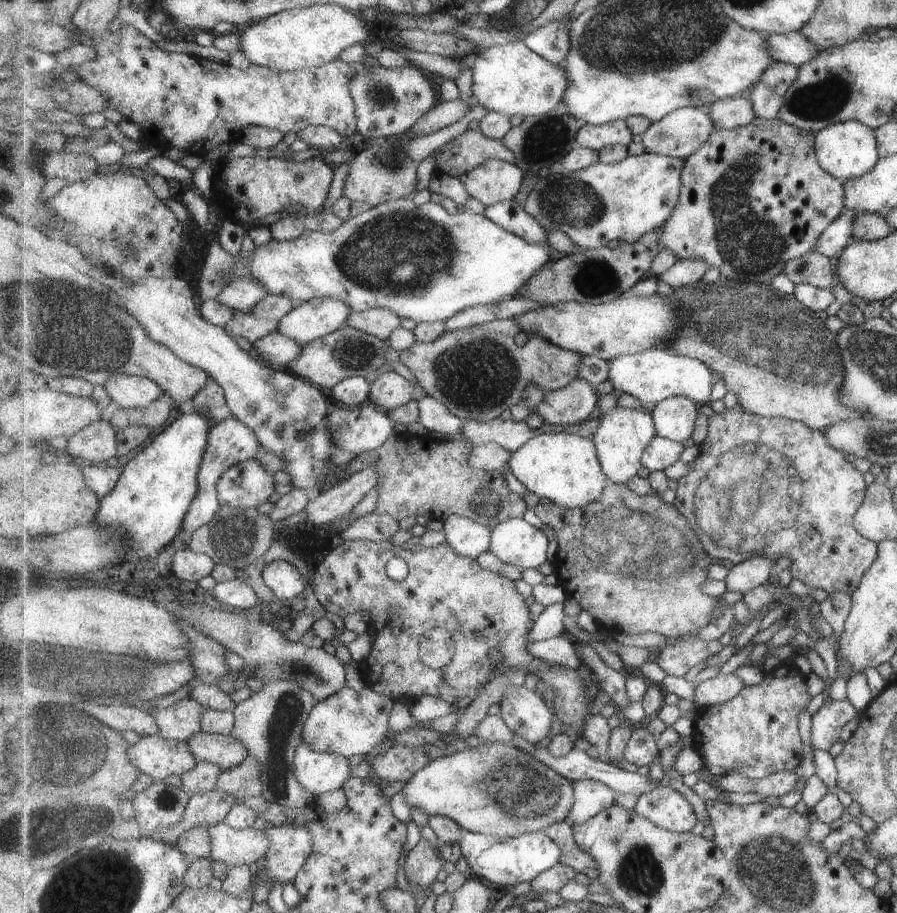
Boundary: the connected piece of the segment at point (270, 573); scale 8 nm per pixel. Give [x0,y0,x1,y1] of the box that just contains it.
[262,560,308,601]

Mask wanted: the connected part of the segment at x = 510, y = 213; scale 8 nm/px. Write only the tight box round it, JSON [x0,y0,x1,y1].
[484,200,549,243]

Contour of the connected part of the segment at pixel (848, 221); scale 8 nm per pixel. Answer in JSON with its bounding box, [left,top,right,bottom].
[815,209,856,260]

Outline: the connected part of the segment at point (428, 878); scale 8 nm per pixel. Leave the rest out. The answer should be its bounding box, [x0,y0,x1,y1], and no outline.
[404,838,444,888]

